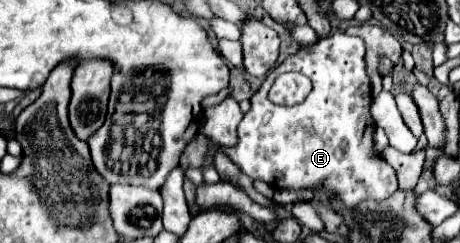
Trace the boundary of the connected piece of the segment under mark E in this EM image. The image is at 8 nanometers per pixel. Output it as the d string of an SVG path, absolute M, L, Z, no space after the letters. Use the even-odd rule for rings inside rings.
M332 33L324 39L318 39L316 45L304 47L298 53L290 55L284 63L280 63L274 71L268 73L262 87L252 97L252 109L244 115L244 119L238 125L238 143L234 147L222 147L222 145L210 145L206 153L206 163L214 165L216 151L222 151L242 173L246 173L250 179L262 179L272 187L318 187L320 201L326 203L330 193L336 193L346 207L356 207L364 199L388 199L396 189L396 171L380 159L372 151L374 141L374 121L370 115L370 103L372 103L372 87L370 79L366 75L366 61L364 61L364 41L360 37L350 37L346 33ZM286 71L296 71L306 75L312 81L312 91L304 99L304 103L294 107L282 107L268 101L268 91L276 77Z

